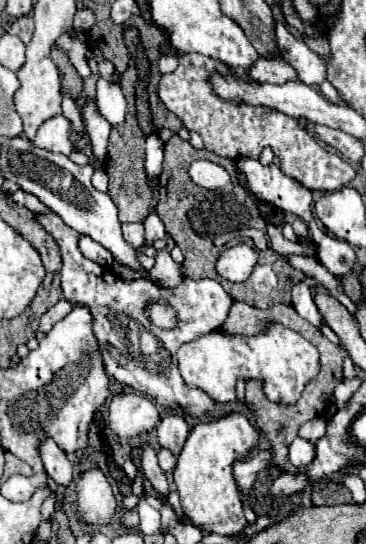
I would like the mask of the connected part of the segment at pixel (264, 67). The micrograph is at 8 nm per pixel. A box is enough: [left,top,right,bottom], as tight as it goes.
[247,57,297,83]

